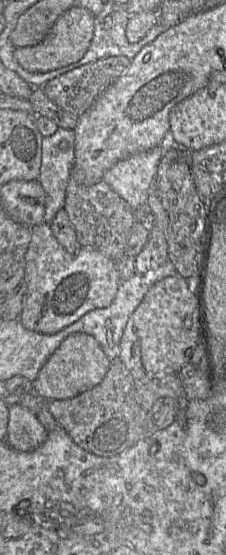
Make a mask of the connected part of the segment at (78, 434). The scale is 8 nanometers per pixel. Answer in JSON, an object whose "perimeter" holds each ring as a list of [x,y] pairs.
{"perimeter":[[[114,360],[98,385],[69,399],[48,401],[47,406],[75,444],[96,456],[113,457],[167,428],[187,402],[178,373],[139,381],[121,361]]]}

